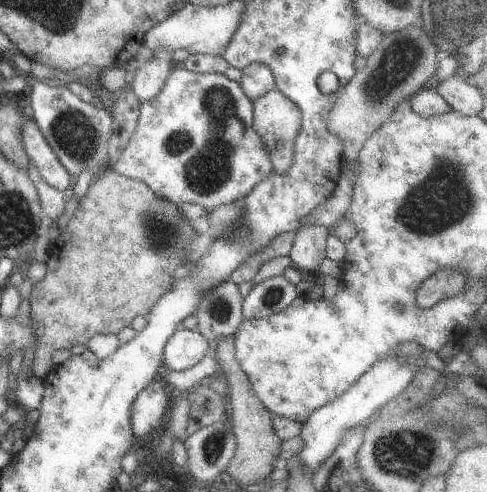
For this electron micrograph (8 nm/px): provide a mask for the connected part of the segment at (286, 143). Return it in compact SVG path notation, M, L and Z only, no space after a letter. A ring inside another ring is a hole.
M275 88L260 95L253 101L254 130L262 137L267 146L273 170L277 173L284 172L293 161L294 145L296 137L301 129L301 112L285 94Z

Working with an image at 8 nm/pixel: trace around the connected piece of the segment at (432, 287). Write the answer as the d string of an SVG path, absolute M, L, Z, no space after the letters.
M454 267L441 268L416 289L416 306L418 309L430 309L441 300L461 293L468 282L464 271Z

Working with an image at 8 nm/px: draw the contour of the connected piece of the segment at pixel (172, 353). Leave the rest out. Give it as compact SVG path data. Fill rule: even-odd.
M176 329L168 339L163 350L162 364L169 370L183 371L198 364L212 347L207 338L204 338L194 329Z

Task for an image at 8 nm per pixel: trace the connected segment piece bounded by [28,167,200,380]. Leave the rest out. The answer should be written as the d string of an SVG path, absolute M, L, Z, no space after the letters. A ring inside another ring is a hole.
M107 167L93 180L85 195L78 203L78 207L71 216L68 225L62 230L62 234L51 249L51 256L46 262L47 273L44 278L33 286L29 297L30 316L34 324L35 334L37 335L37 345L33 359L33 374L40 380L44 380L46 375L53 369L52 355L58 349L68 348L77 344L85 344L95 334L112 333L117 335L122 329L130 326L130 323L136 316L146 316L156 301L167 291L173 284L173 274L175 270L187 262L187 256L191 251L194 240L199 239L199 234L192 229L189 219L187 219L176 207L175 203L169 200L157 197L148 186L142 181L118 174L114 169Z

